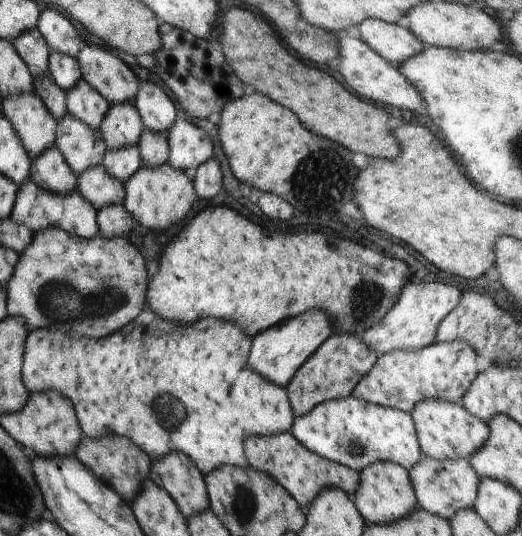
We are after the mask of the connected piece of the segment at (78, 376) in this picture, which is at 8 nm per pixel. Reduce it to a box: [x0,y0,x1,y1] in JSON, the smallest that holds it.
[21,305,250,476]

